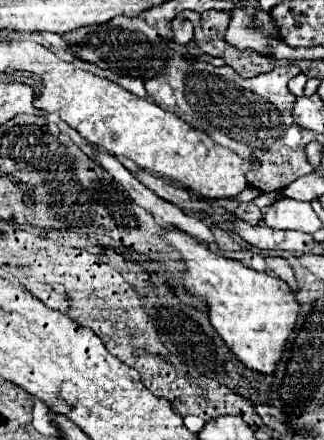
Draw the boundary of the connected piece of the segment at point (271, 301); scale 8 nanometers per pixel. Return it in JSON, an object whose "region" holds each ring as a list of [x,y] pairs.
{"region":[[[168,227],[164,239],[186,259],[186,289],[206,301],[210,307],[210,323],[224,339],[228,349],[248,367],[264,375],[274,375],[282,359],[284,345],[296,327],[300,303],[294,299],[292,289],[278,277],[252,271],[238,261],[224,259],[212,253],[206,245],[188,237],[186,233]]]}

